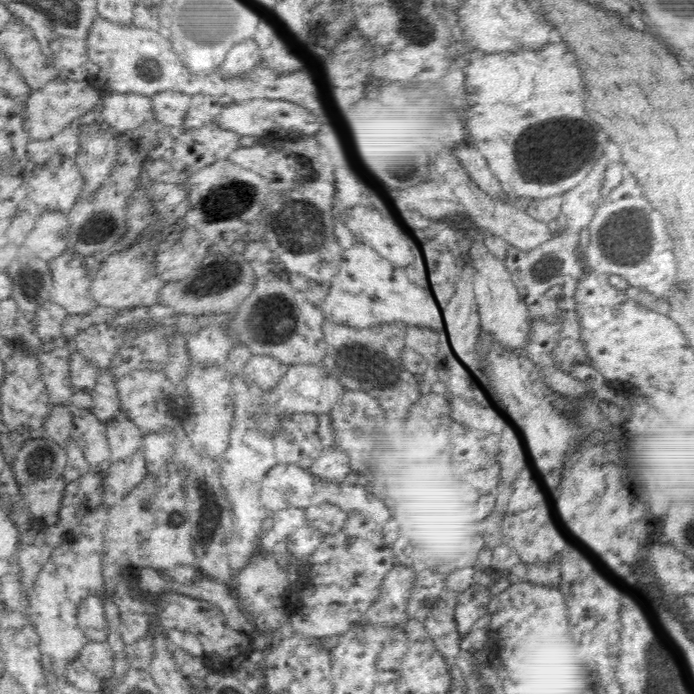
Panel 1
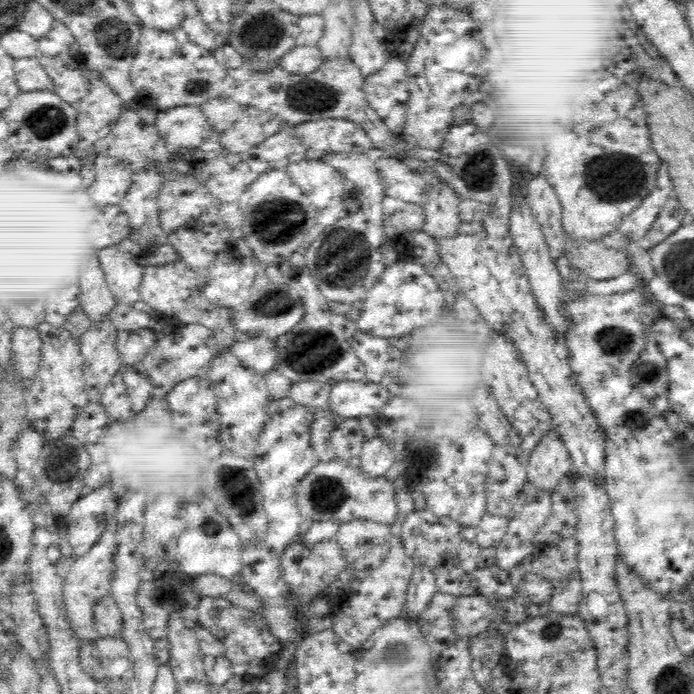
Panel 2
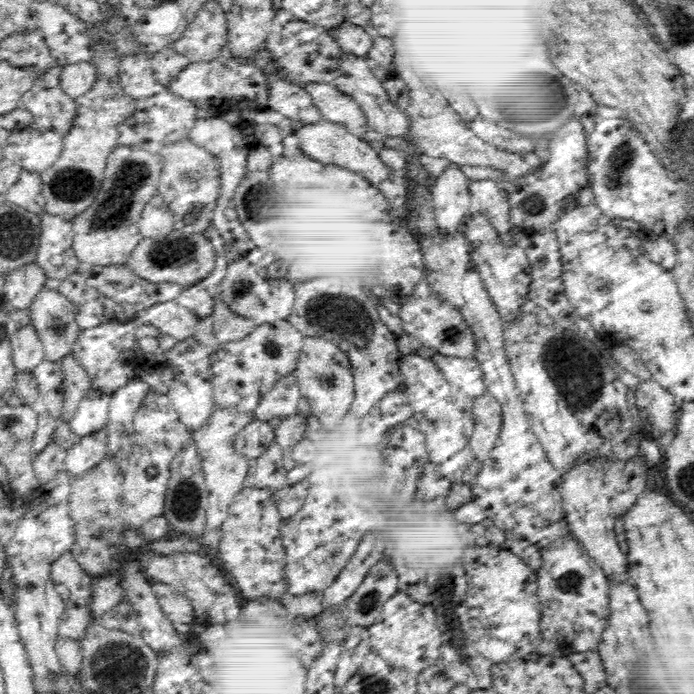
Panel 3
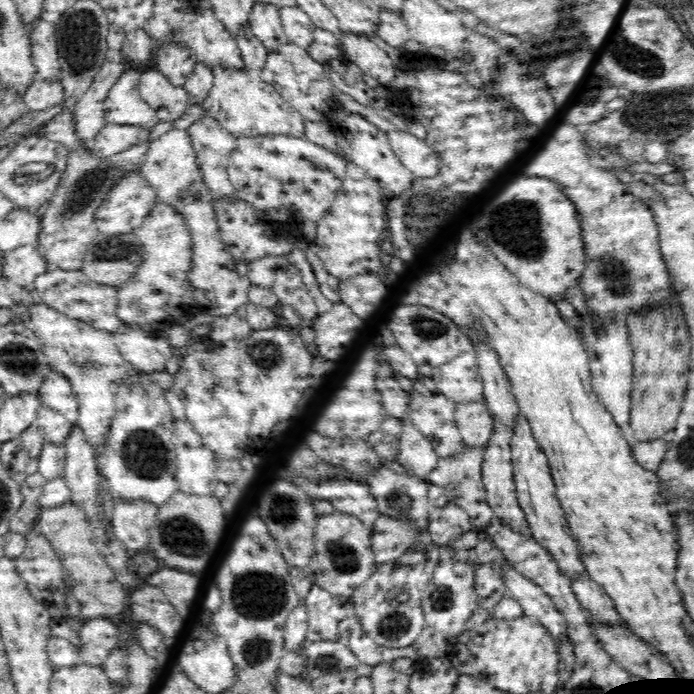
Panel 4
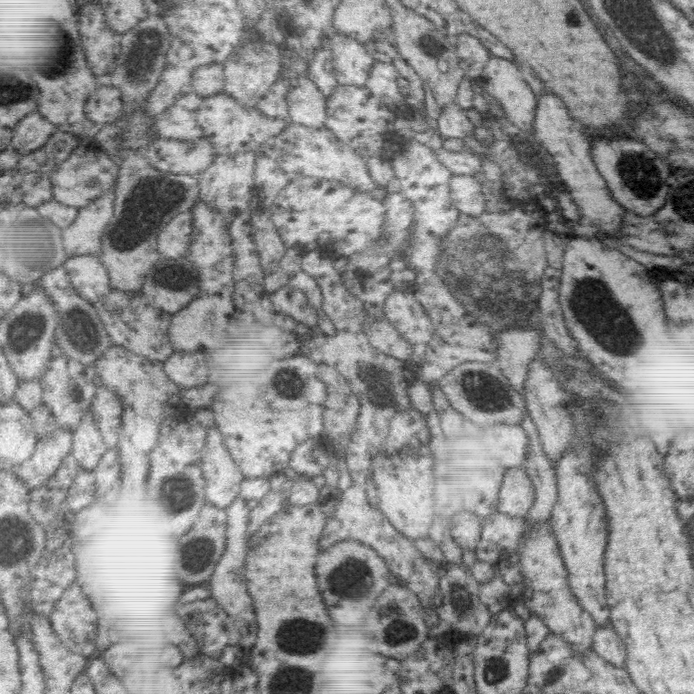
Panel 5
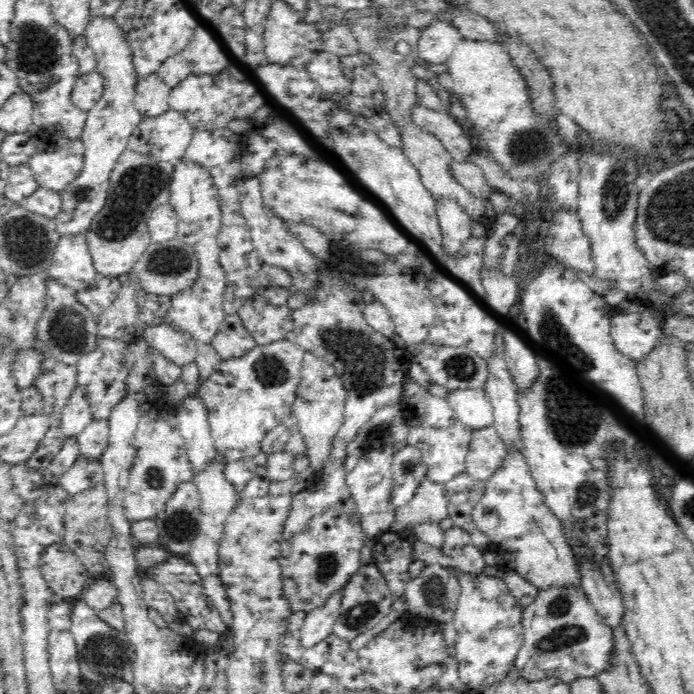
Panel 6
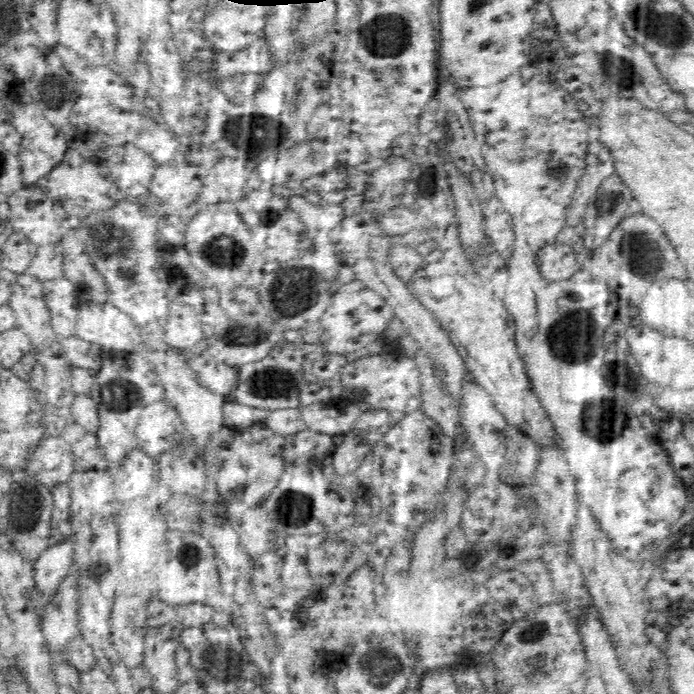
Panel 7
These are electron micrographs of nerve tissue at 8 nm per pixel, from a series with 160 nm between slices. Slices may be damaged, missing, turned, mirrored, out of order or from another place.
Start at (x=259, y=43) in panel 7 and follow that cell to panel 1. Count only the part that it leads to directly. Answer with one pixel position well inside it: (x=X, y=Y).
(x=206, y=22)

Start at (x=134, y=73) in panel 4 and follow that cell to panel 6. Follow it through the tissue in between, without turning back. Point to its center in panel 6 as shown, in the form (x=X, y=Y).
(x=152, y=98)

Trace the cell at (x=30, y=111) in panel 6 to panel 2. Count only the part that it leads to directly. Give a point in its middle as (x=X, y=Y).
(x=98, y=113)

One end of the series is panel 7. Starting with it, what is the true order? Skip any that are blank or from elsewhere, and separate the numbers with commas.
7, 2, 1, 3, 6, 5, 4

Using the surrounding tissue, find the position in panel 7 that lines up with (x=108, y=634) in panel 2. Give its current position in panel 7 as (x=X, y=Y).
(x=91, y=678)

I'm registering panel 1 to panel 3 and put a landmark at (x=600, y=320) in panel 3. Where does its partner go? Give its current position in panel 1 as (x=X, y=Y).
(x=602, y=371)

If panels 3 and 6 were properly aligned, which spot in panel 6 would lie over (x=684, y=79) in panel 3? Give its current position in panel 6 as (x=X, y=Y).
(x=688, y=131)

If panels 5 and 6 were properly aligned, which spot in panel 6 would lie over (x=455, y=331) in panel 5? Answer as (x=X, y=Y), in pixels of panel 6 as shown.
(x=453, y=323)

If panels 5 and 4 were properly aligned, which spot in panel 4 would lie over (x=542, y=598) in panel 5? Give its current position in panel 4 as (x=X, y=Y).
(x=501, y=524)

